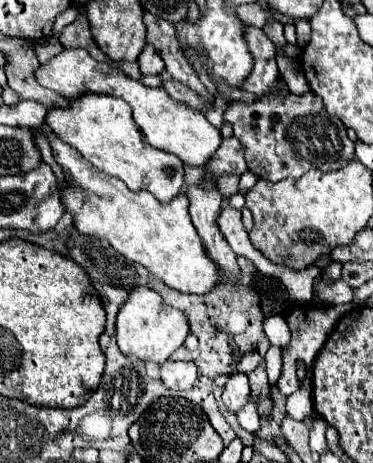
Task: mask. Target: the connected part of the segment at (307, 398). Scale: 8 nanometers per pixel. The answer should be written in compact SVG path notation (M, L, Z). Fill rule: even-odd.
M309 377L303 379L303 389L299 389L297 393L289 395L287 399L287 415L297 419L297 421L305 421L307 417L313 415L313 381Z

